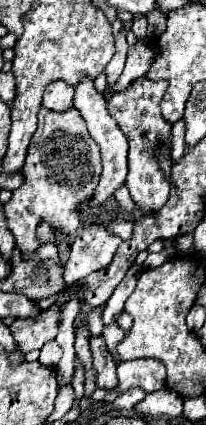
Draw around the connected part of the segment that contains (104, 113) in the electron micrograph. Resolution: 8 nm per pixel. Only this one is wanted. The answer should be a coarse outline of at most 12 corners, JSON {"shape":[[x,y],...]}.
{"shape":[[80,79],[74,107],[102,149],[90,219],[126,181],[128,141],[94,79]]}

